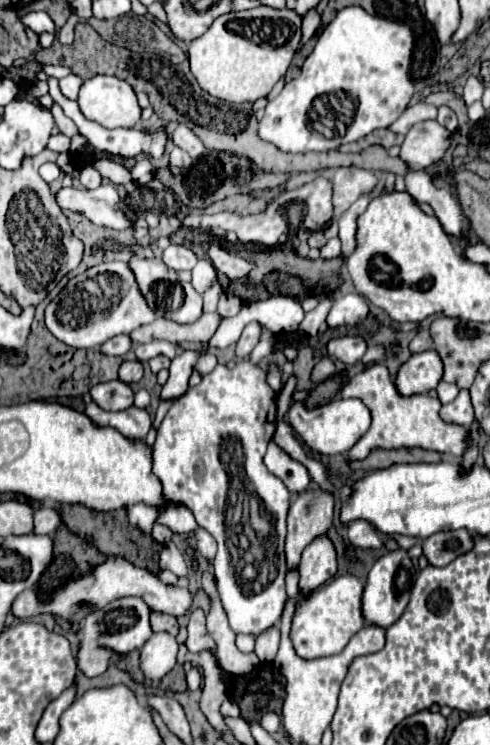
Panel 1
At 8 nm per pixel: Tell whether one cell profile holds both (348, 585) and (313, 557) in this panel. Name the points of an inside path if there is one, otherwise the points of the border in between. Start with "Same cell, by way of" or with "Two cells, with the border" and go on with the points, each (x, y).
Two cells, with the border (302, 597), (308, 597), (312, 592), (315, 592), (334, 578)

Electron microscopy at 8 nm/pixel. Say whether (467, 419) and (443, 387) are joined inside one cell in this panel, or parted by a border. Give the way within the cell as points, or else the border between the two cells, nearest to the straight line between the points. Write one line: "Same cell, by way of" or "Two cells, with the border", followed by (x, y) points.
Two cells, with the border (441, 405), (449, 404), (452, 400), (455, 400), (455, 397), (458, 396), (459, 391), (461, 389)

